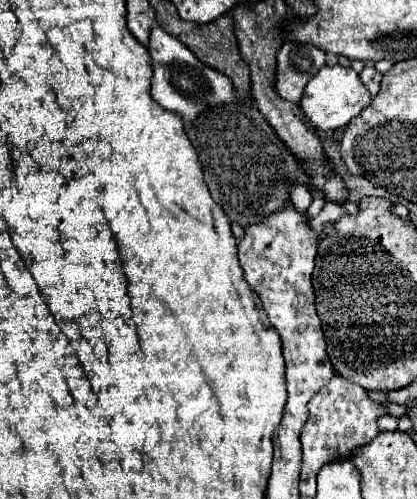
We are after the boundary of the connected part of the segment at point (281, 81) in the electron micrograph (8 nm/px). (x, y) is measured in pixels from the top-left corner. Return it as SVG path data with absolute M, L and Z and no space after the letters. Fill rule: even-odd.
M285 41L277 53L275 93L281 99L299 103L307 81L325 65L325 53L313 45Z

